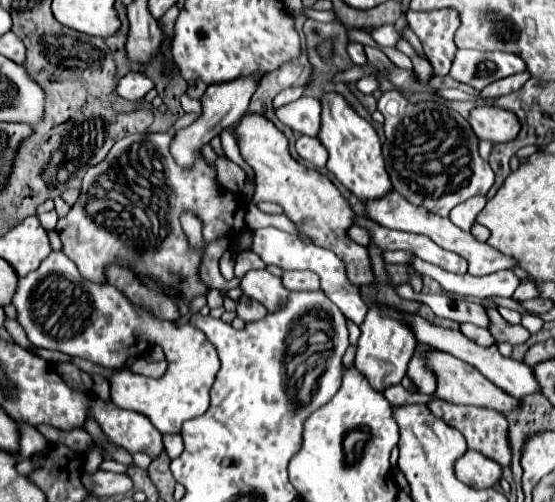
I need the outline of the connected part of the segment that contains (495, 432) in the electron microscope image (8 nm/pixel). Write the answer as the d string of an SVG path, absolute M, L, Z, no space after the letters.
M434 398L432 402L428 402L428 408L434 416L442 418L446 424L458 428L462 432L462 436L466 438L468 450L476 450L480 454L484 454L486 458L498 462L500 466L508 466L510 464L510 446L506 442L506 418L504 414L490 410L490 408L476 408L476 406L454 406L450 402L442 402L440 398Z

